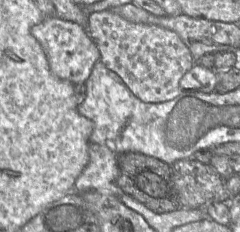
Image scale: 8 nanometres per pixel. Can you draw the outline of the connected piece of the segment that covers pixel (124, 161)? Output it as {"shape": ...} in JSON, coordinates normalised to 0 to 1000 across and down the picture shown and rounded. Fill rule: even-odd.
{"shape":[[[513,655],[488,677],[492,802],[617,901],[654,922],[721,914],[763,897],[717,776],[713,711],[583,655]]]}

